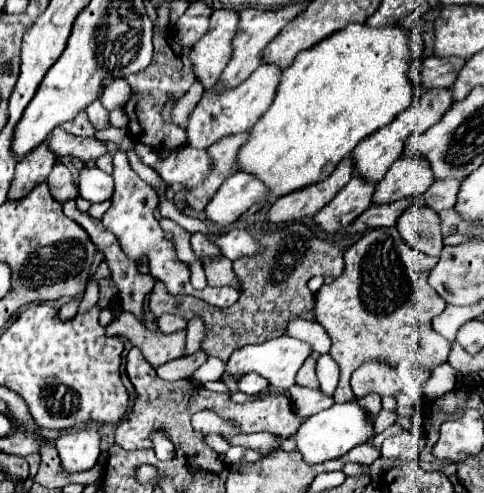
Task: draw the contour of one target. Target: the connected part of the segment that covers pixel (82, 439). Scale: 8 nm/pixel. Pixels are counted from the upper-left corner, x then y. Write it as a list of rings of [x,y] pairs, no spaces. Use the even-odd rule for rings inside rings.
[[[96,431],[64,433],[56,439],[56,449],[62,461],[62,471],[76,473],[96,465],[100,457],[100,435]]]

